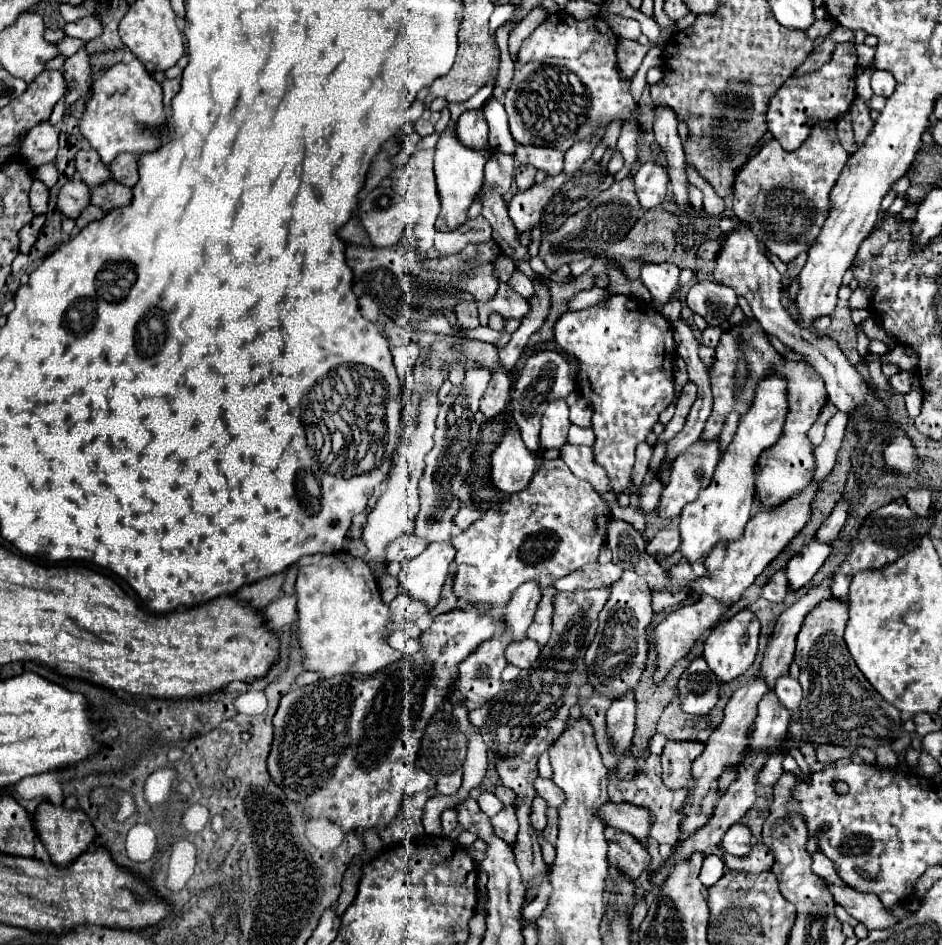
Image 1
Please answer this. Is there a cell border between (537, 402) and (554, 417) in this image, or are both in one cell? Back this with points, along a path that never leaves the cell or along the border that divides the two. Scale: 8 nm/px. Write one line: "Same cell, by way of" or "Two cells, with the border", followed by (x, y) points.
Two cells, with the border (540, 452), (537, 438), (540, 434), (541, 418), (552, 401), (566, 400)

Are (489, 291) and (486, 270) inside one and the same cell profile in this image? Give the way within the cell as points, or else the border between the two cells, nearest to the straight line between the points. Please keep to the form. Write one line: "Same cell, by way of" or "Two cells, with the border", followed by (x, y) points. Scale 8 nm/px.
Same cell, by way of (488, 281)

